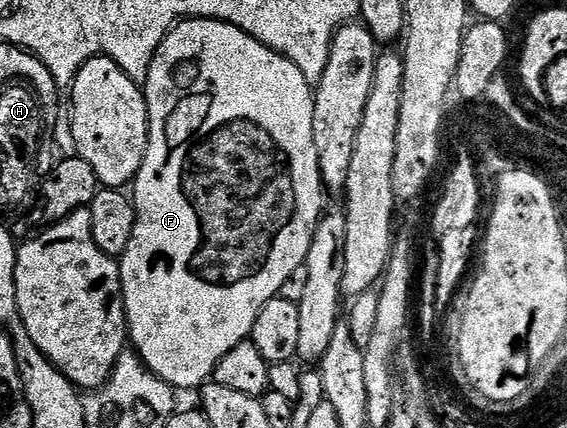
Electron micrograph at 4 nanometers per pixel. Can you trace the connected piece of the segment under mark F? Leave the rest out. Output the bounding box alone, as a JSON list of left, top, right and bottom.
[120,19,324,391]

